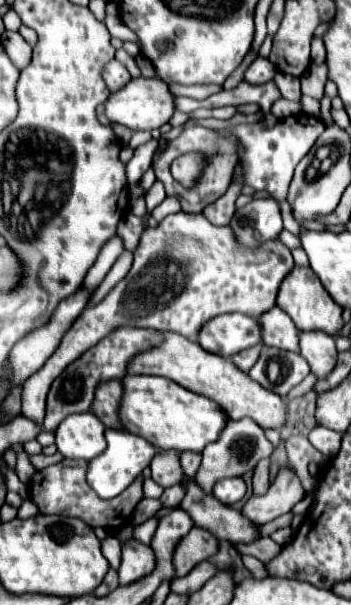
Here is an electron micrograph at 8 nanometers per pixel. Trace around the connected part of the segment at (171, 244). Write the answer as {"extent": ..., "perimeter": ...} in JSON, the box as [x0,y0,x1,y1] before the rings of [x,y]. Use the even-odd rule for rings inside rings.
{"extent":[20,212,292,424],"perimeter":[[[178,212],[166,216],[156,228],[148,226],[144,230],[140,244],[134,250],[130,272],[102,298],[102,302],[86,308],[78,316],[44,368],[24,382],[20,414],[42,424],[46,394],[54,378],[116,328],[132,326],[170,330],[196,342],[200,326],[218,314],[240,312],[258,318],[276,306],[278,286],[292,266],[292,254],[278,238],[248,250],[238,244],[232,226],[214,226],[202,214]]]}

